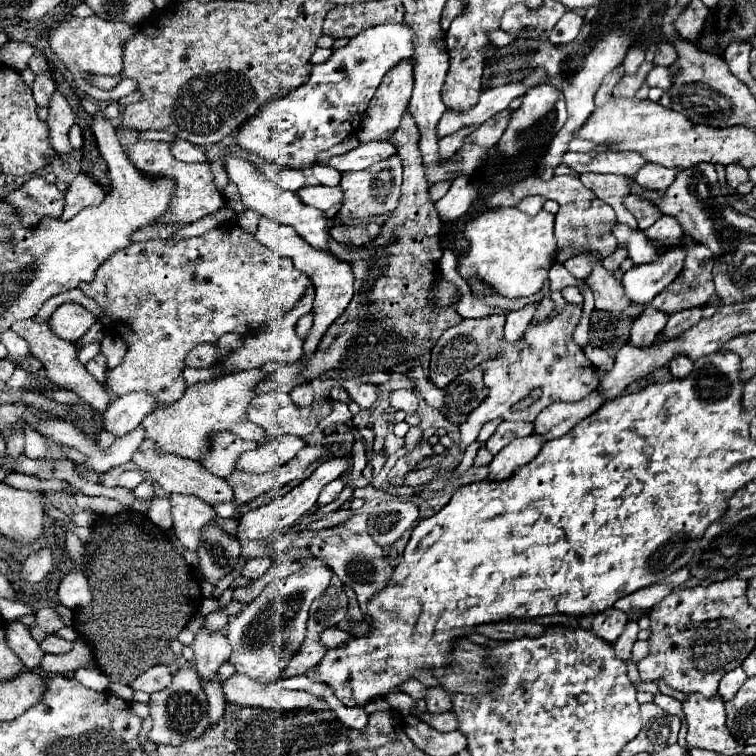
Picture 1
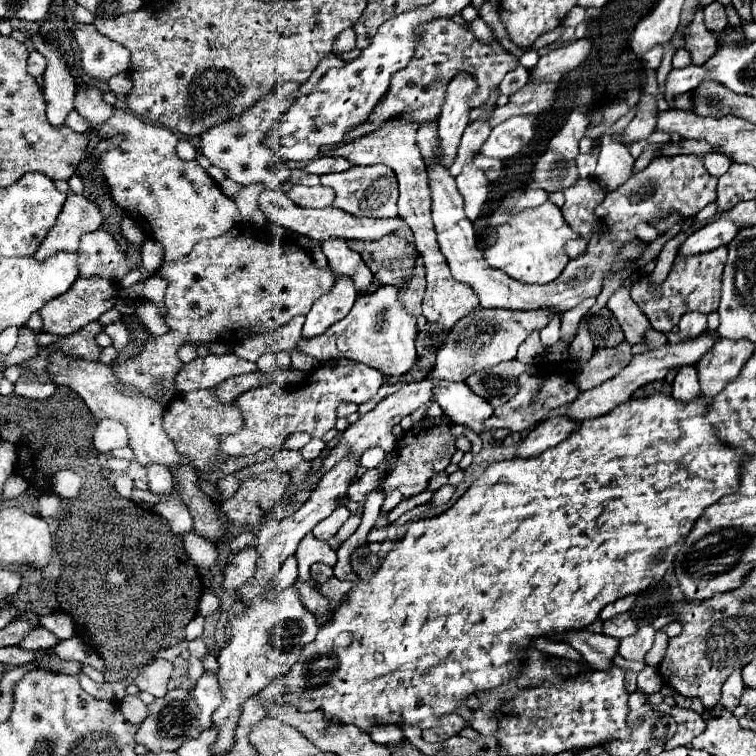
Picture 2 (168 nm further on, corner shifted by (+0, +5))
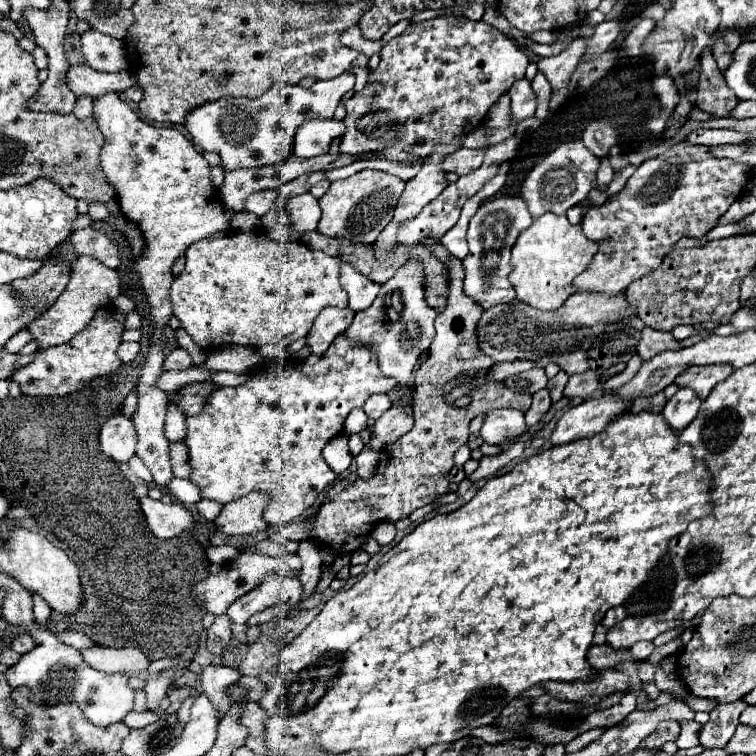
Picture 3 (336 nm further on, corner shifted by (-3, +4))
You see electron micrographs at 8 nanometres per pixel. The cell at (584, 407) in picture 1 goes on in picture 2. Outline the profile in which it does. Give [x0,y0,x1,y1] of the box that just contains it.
[567,337,715,423]

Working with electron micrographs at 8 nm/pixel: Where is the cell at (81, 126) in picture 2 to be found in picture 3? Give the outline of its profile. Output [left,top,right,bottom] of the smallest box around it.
[74,98,94,118]

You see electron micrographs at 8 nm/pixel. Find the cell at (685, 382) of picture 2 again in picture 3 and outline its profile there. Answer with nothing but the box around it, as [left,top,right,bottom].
[662,388,702,430]

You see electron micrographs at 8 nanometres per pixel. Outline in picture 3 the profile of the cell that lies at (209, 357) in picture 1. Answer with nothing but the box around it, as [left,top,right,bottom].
[164,348,192,370]

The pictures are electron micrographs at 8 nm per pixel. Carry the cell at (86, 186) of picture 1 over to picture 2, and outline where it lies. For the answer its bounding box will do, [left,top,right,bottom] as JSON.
[35,191,103,261]

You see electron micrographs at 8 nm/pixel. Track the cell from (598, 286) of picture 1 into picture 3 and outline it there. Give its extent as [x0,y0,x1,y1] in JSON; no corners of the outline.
[638,328,682,360]

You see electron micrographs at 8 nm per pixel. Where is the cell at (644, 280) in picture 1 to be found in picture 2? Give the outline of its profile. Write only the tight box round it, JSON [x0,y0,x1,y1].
[677,221,741,257]

